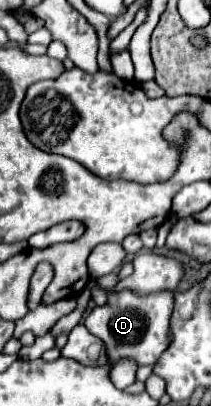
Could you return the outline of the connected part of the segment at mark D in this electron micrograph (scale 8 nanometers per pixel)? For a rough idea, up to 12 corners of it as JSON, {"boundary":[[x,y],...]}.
{"boundary":[[125,289],[85,327],[111,361],[157,363],[167,349],[173,291]]}

